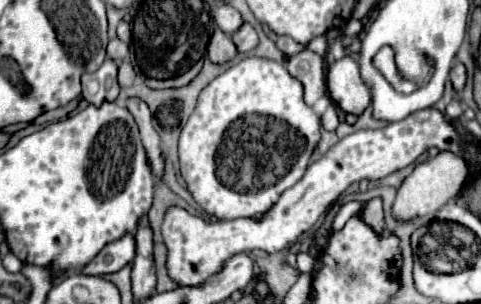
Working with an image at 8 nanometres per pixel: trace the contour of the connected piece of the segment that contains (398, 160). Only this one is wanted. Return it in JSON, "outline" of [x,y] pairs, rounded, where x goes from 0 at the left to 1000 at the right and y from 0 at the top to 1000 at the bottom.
{"outline":[[[886,355],[844,382],[832,401],[815,401],[802,421],[748,428],[711,454],[694,487],[640,546],[628,592],[595,625],[541,730],[528,717],[428,730],[416,711],[391,704],[383,684],[353,684],[337,737],[341,796],[349,809],[349,895],[378,941],[407,941],[420,934],[437,901],[453,895],[466,855],[486,836],[520,829],[528,816],[549,829],[582,829],[611,803],[628,763],[649,750],[736,592],[790,592],[811,566],[857,539],[881,493],[898,480],[956,507],[956,447],[919,368]]]}

